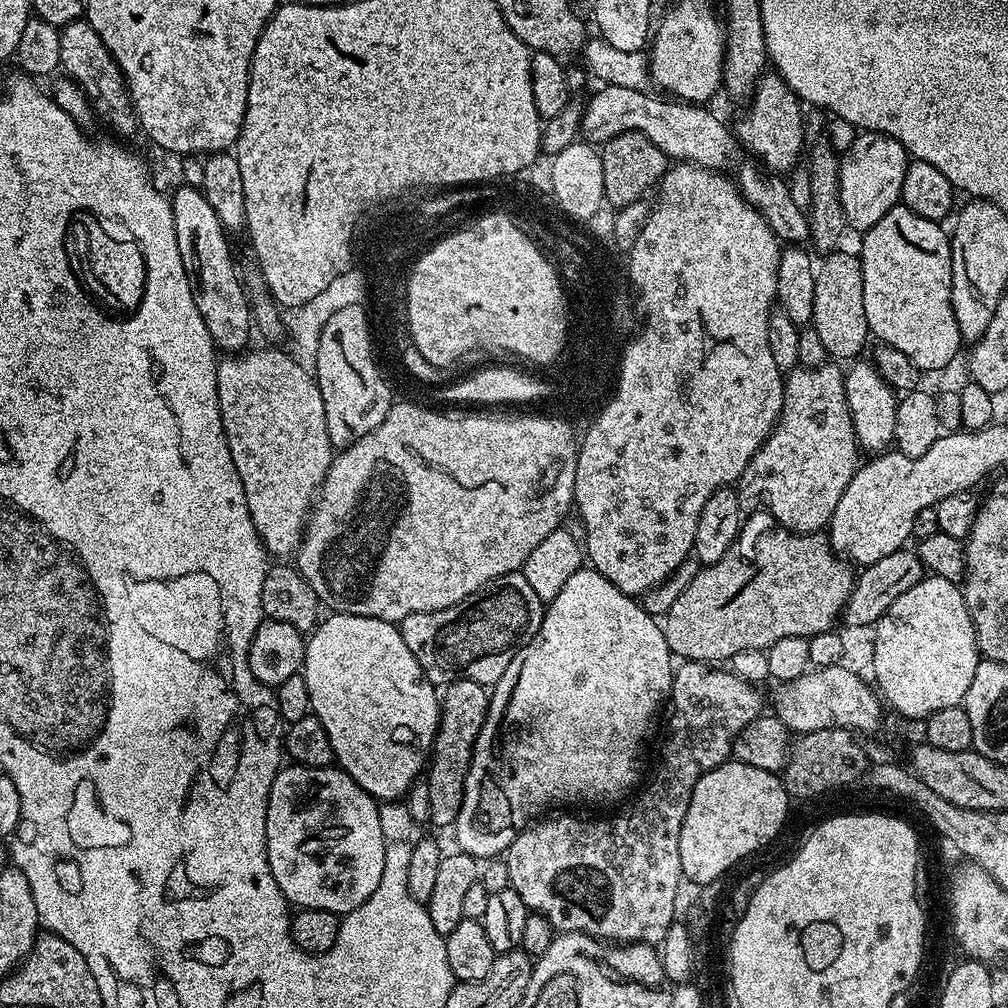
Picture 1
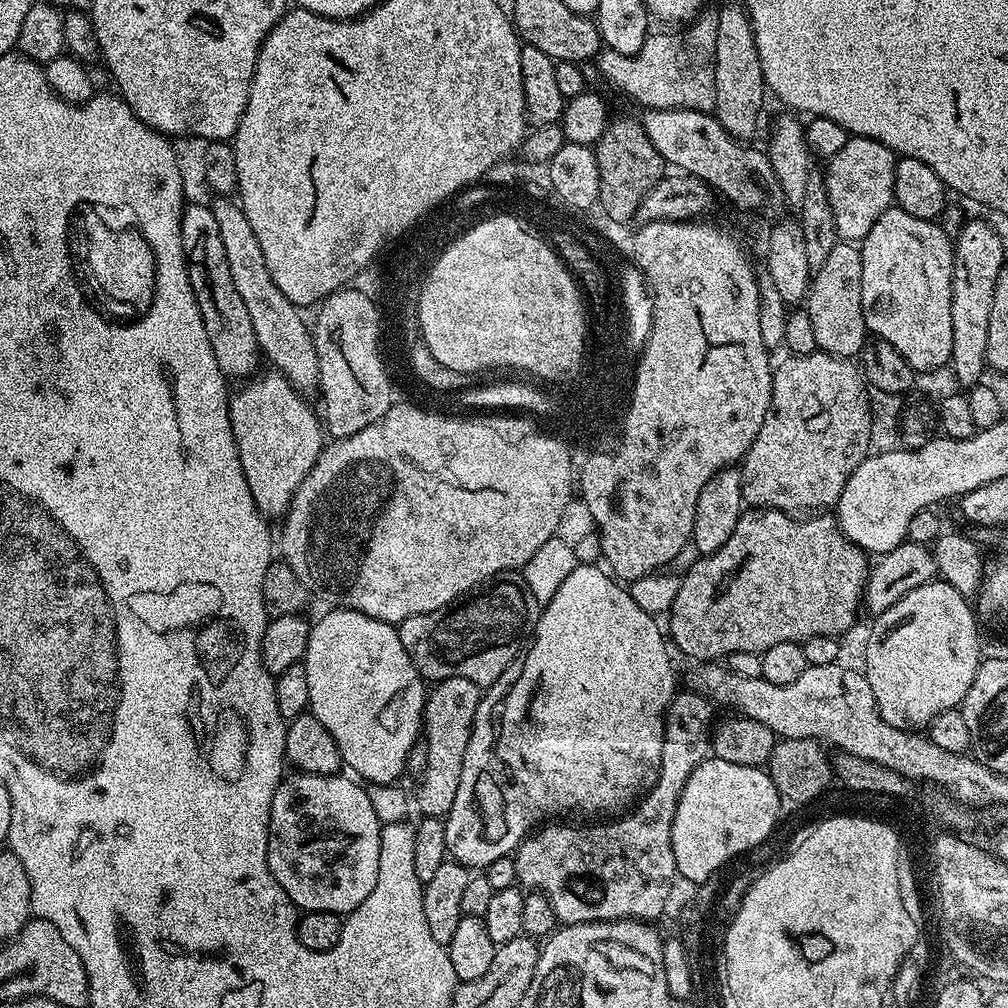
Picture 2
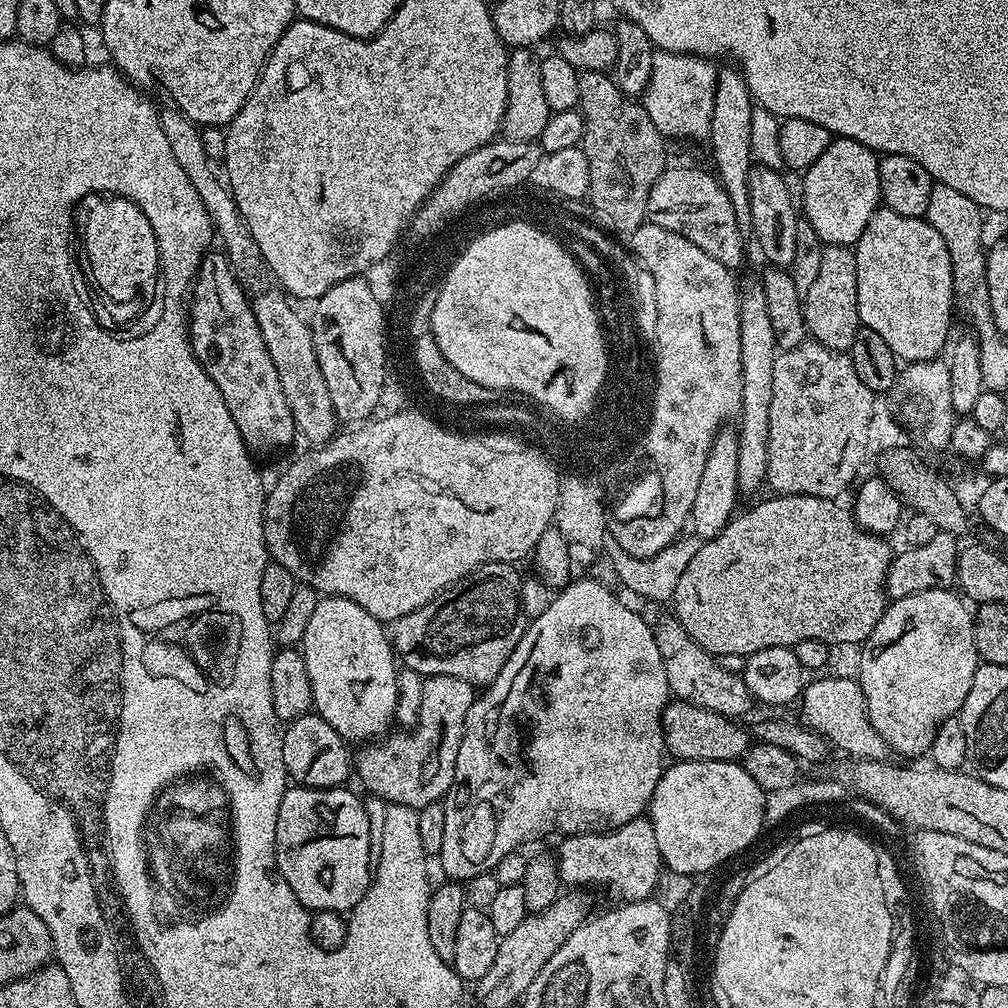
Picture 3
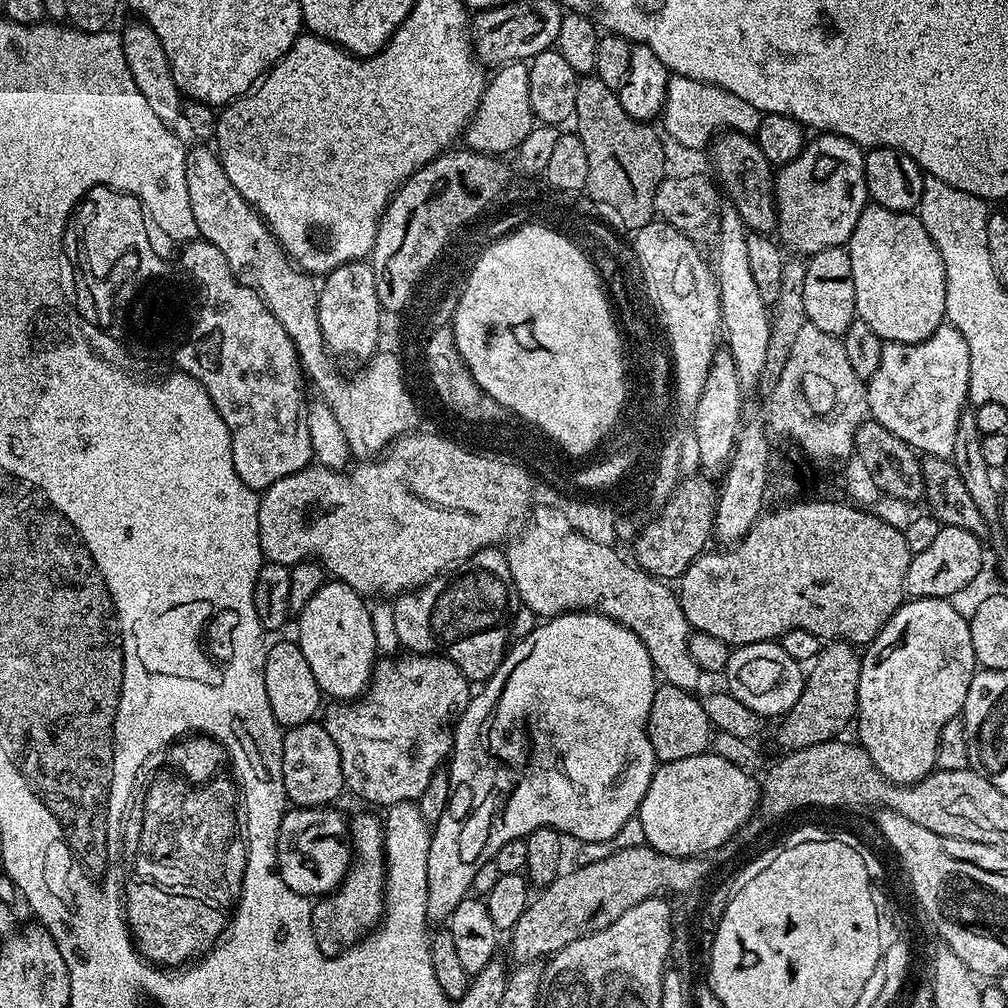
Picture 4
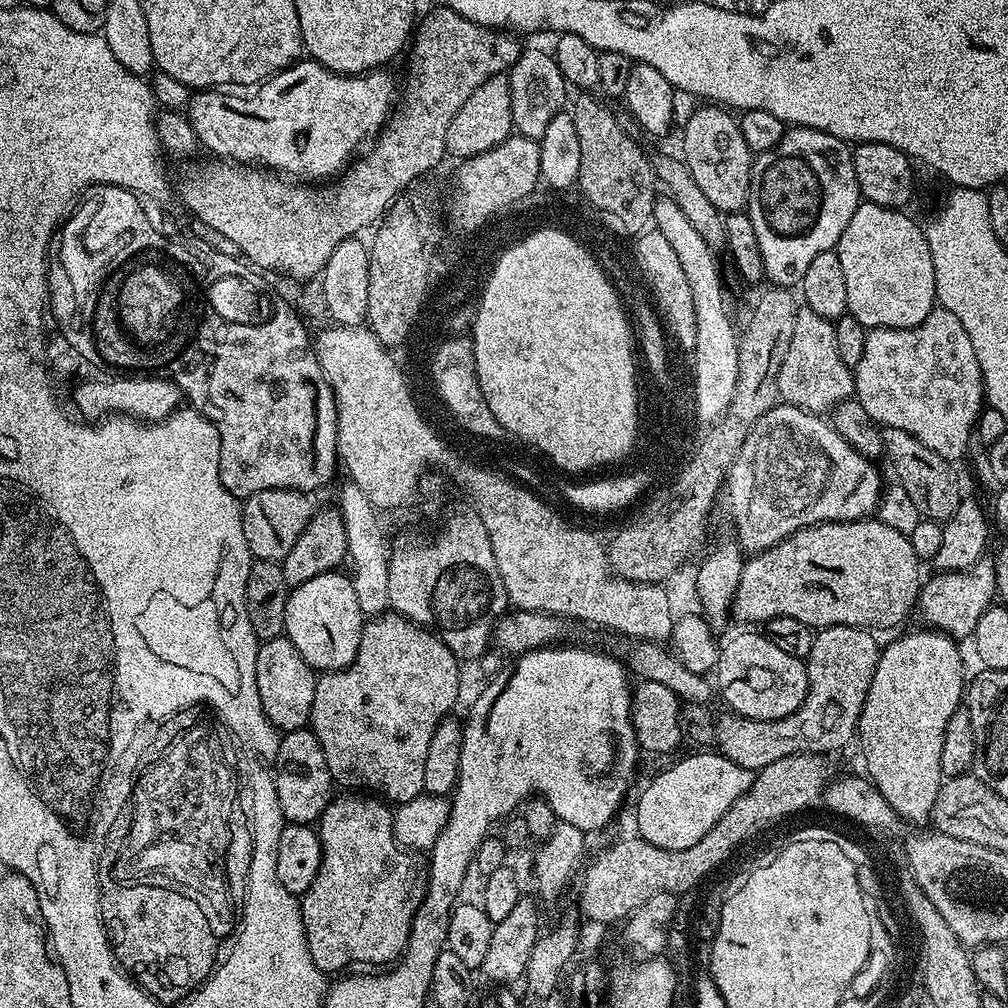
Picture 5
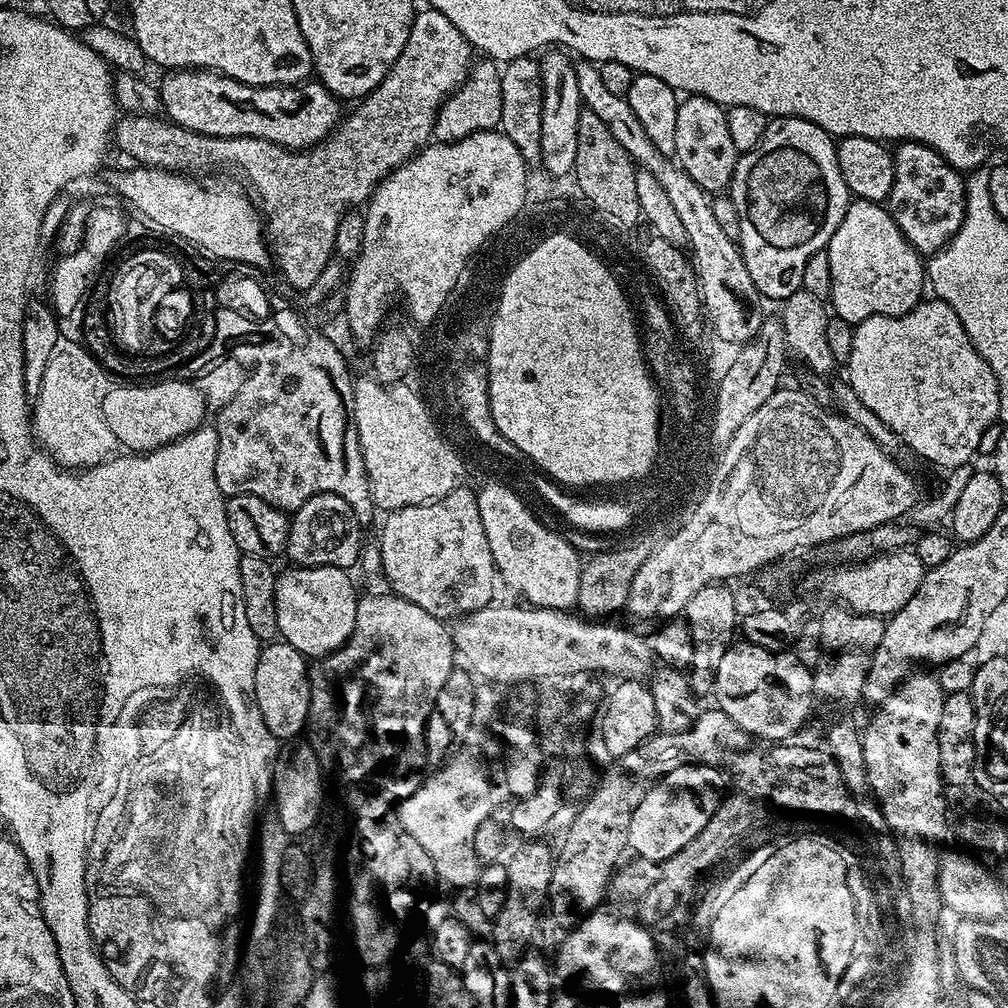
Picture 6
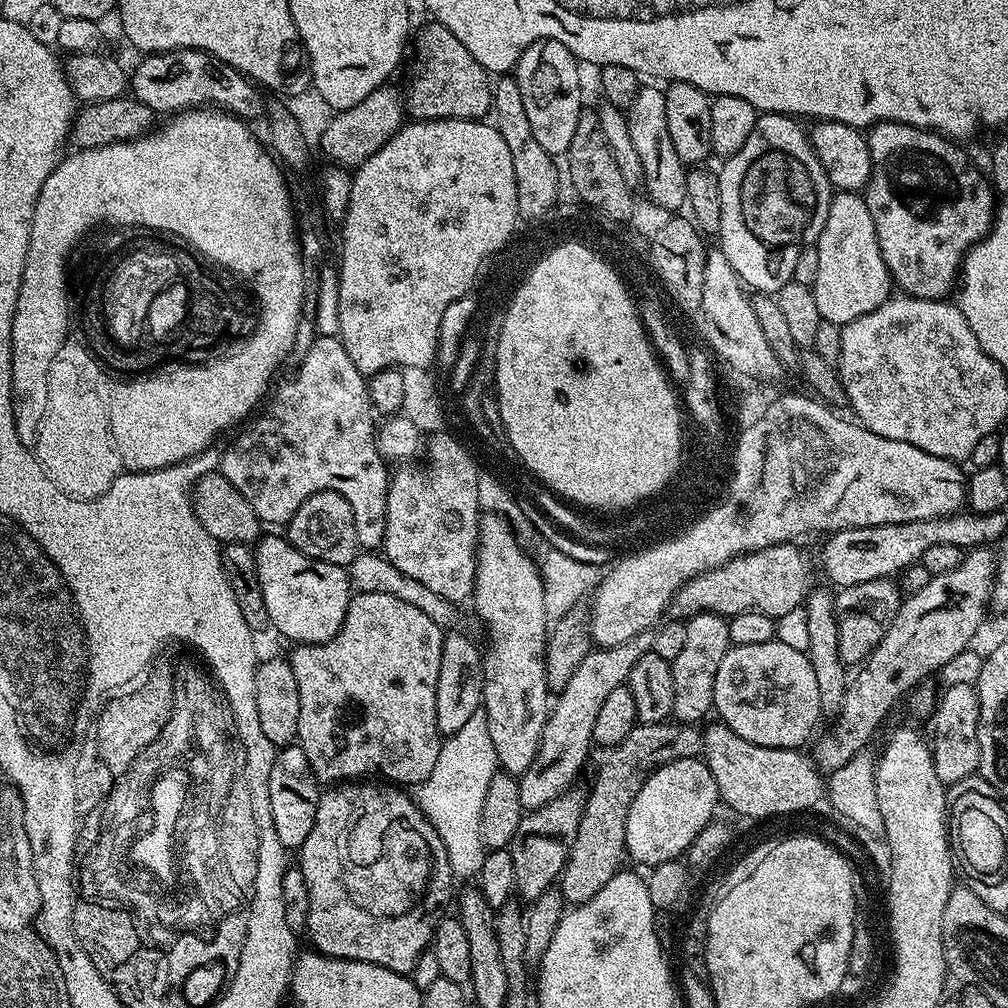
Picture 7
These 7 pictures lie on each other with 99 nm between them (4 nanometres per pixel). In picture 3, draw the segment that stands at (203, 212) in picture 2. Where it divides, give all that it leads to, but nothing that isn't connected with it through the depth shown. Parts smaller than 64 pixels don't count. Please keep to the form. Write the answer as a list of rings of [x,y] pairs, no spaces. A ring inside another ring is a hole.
[[[220,250],[209,251],[200,264],[200,273],[196,275],[194,285],[194,295],[190,300],[192,349],[195,350],[200,365],[208,371],[214,386],[222,390],[222,398],[226,398],[230,418],[234,418],[234,426],[238,426],[248,451],[253,454],[276,452],[279,448],[290,447],[292,439],[297,439],[298,431],[295,420],[291,416],[291,410],[287,406],[286,396],[282,392],[282,386],[279,385],[278,371],[274,368],[270,351],[266,348],[262,332],[252,313],[249,293],[244,293],[240,287],[242,287],[241,281],[229,264],[227,255]]]

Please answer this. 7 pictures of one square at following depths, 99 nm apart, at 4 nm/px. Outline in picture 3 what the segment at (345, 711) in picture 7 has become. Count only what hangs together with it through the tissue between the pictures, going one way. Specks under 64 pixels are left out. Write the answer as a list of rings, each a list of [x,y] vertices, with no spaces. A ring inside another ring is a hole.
[[[453,676],[427,677],[422,686],[420,723],[411,734],[396,730],[375,742],[365,743],[361,747],[364,749],[354,756],[355,779],[360,779],[366,791],[381,796],[388,804],[419,810],[443,801],[454,782],[458,746],[462,746],[466,714],[473,699],[471,684]]]

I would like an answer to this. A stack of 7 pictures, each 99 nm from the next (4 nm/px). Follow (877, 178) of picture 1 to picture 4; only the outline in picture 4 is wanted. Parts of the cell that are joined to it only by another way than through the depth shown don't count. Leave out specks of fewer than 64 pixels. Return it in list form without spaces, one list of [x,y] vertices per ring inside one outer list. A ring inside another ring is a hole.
[[[820,134],[815,138],[817,140],[809,139],[802,154],[798,154],[794,162],[783,165],[774,176],[774,232],[779,243],[792,254],[811,254],[847,245],[854,226],[858,226],[862,210],[869,203],[864,152],[860,145],[831,134]]]

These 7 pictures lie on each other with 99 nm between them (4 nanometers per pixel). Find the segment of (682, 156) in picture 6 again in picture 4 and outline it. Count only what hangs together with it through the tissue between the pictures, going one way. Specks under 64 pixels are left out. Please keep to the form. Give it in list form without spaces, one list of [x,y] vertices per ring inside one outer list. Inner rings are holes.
[[[725,131],[711,141],[712,168],[716,171],[715,183],[726,197],[727,203],[734,205],[749,229],[765,234],[774,228],[774,200],[770,189],[774,184],[774,168],[766,154],[756,145],[751,136],[740,132]]]

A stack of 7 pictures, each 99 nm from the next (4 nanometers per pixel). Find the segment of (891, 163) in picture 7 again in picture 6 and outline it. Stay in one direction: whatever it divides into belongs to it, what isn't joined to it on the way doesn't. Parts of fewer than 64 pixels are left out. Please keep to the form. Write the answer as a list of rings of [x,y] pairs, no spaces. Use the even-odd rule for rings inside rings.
[[[900,142],[892,152],[894,164],[894,186],[890,190],[886,207],[898,230],[921,254],[940,251],[958,234],[964,221],[965,177],[954,166],[950,166],[937,152],[925,144]]]

